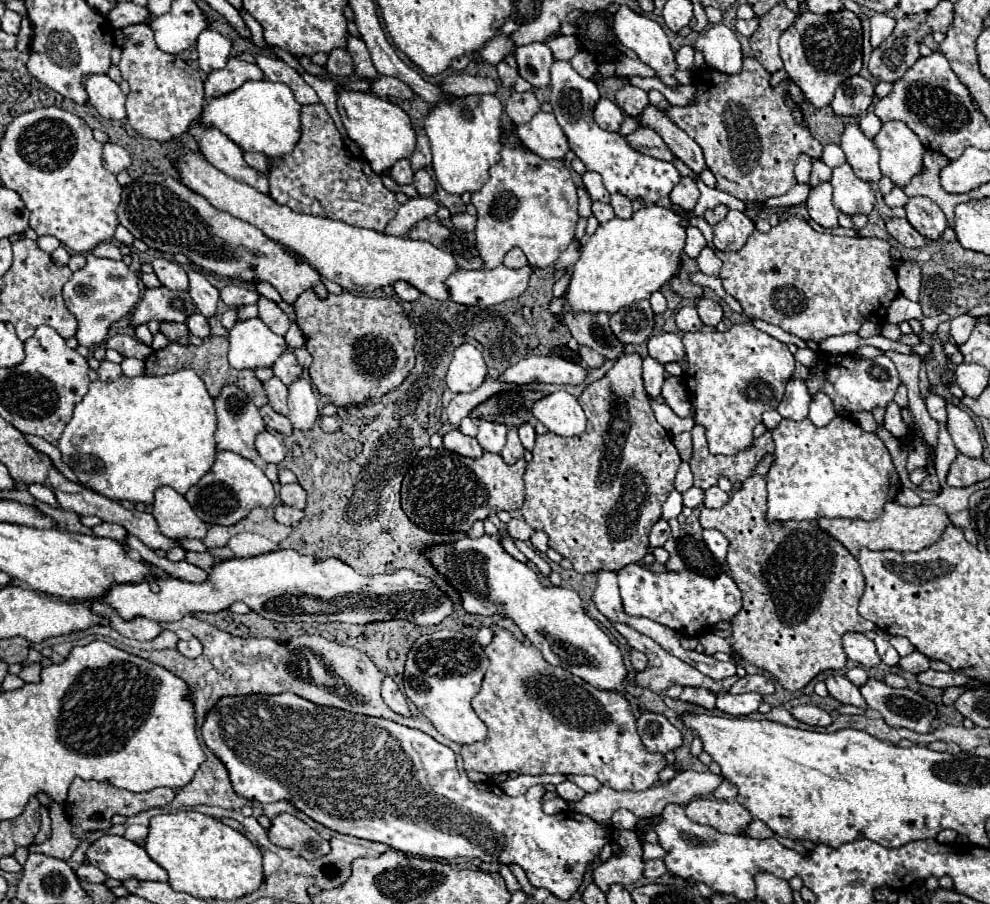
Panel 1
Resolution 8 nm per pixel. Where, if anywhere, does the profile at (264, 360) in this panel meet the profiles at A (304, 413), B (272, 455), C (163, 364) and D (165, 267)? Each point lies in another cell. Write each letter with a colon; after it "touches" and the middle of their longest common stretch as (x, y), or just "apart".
A: apart
B: apart
C: touches (230, 364)
D: apart

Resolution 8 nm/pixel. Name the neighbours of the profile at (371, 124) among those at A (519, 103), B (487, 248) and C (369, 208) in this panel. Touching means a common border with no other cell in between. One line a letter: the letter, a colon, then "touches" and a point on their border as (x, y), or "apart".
A: apart
B: apart
C: touches (369, 165)

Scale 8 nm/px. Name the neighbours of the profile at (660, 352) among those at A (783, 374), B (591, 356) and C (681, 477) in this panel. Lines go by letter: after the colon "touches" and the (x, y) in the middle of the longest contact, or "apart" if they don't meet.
A: touches (683, 346)
B: apart
C: apart

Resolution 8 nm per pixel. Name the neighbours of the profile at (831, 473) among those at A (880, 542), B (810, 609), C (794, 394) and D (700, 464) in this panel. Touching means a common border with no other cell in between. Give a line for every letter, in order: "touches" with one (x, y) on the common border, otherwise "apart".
A: touches (857, 518)
B: touches (766, 501)
C: touches (794, 420)
D: touches (773, 442)

